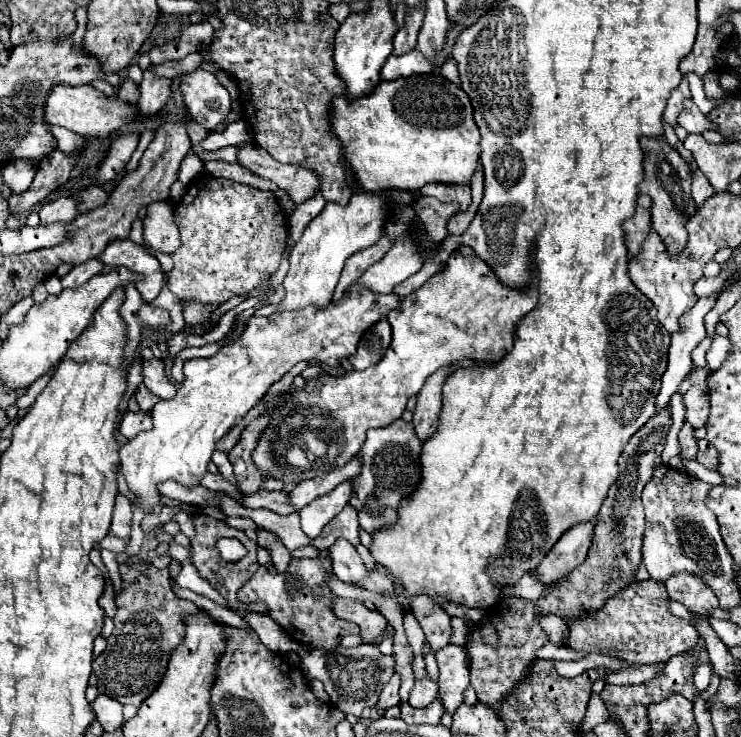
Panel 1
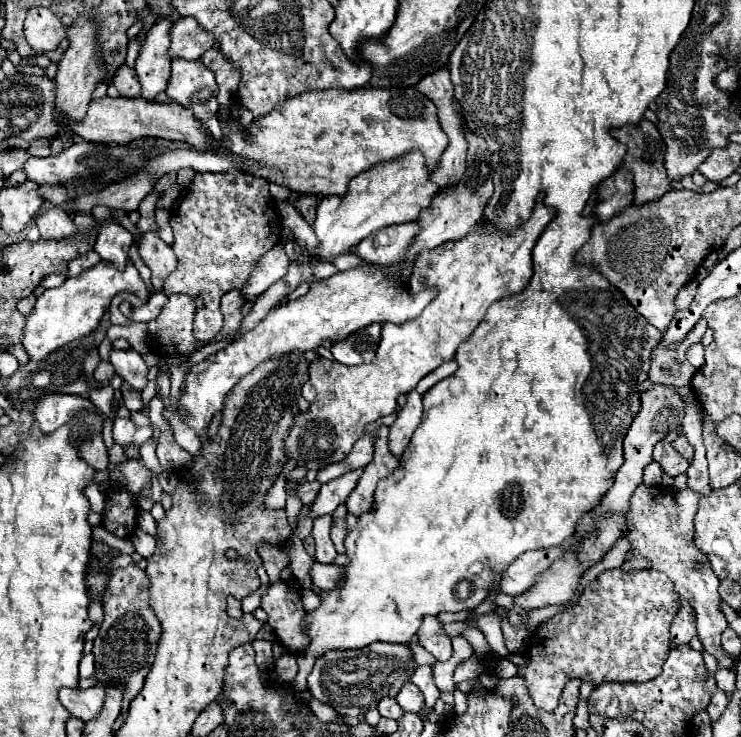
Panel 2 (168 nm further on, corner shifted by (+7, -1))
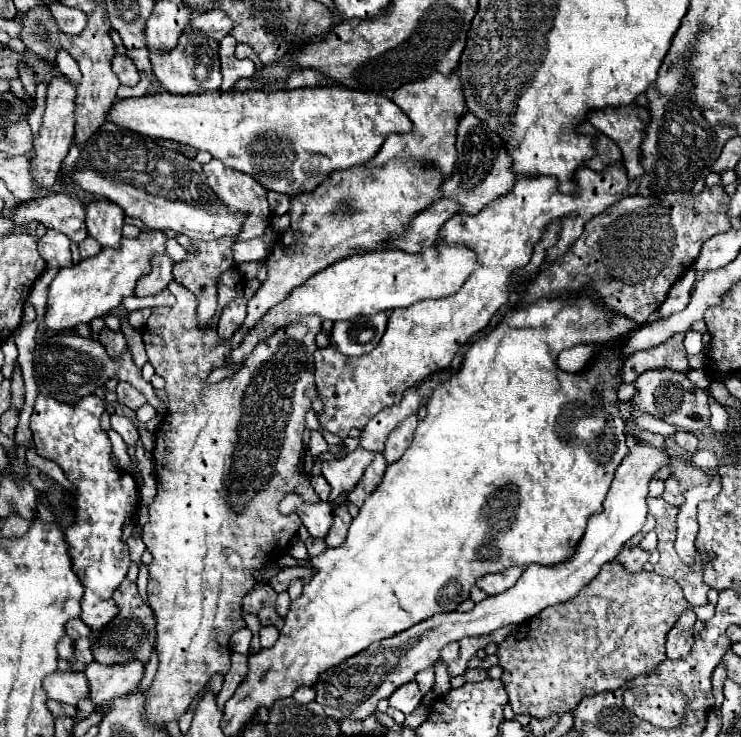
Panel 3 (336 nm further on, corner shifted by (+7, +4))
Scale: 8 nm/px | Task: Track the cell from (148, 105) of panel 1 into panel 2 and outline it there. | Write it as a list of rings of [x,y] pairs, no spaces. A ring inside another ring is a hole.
[[[157,20],[147,32],[145,44],[135,62],[135,72],[141,82],[141,98],[155,100],[157,94],[165,92],[169,76],[171,76],[171,60],[167,58],[167,46],[171,22]]]

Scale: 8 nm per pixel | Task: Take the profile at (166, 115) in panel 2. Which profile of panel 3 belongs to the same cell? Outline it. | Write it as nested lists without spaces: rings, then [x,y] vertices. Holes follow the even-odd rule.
[[[341,85],[327,87],[303,87],[283,91],[211,91],[203,95],[175,95],[159,91],[155,95],[143,95],[133,99],[121,99],[109,111],[109,121],[141,133],[145,137],[171,139],[195,147],[197,151],[209,151],[215,159],[221,159],[227,167],[243,171],[255,177],[267,191],[297,195],[307,193],[319,185],[331,171],[349,169],[353,165],[365,165],[381,149],[389,133],[409,133],[413,123],[409,117],[387,97],[377,93],[365,93],[347,89]]]

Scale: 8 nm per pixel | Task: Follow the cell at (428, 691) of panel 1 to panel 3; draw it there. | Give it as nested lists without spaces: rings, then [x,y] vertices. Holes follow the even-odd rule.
[[[415,681],[407,683],[407,685],[401,685],[391,697],[389,697],[389,707],[393,709],[399,709],[403,713],[411,713],[417,705],[421,703],[421,693],[419,693],[419,687]]]

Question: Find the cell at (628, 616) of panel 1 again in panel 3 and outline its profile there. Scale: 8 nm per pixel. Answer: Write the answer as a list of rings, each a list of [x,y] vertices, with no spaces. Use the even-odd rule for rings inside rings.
[[[611,561],[611,563],[605,563],[599,571],[599,575],[587,583],[571,601],[565,601],[561,605],[553,605],[553,607],[547,607],[543,609],[543,613],[539,613],[537,617],[525,621],[523,625],[519,625],[517,629],[513,629],[503,643],[499,643],[497,647],[497,657],[499,657],[499,667],[503,669],[503,675],[501,675],[501,681],[509,693],[509,705],[515,713],[519,715],[531,715],[535,719],[547,719],[551,715],[563,715],[567,711],[573,711],[583,697],[591,697],[591,695],[597,695],[601,691],[609,691],[609,689],[619,689],[621,685],[633,681],[637,675],[641,673],[651,673],[663,659],[665,659],[665,639],[667,639],[667,633],[671,631],[671,627],[675,625],[675,621],[679,619],[679,615],[687,609],[687,599],[683,597],[683,589],[677,585],[675,579],[665,579],[665,577],[659,577],[655,573],[647,573],[647,571],[641,571],[641,573],[627,573],[619,563]]]

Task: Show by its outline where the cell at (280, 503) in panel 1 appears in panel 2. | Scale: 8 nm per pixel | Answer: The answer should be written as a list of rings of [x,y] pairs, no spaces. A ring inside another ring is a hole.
[[[315,480],[315,482],[311,482],[311,484],[309,484],[309,482],[295,484],[293,488],[289,488],[289,492],[291,492],[293,496],[297,496],[297,498],[303,502],[303,506],[309,506],[309,504],[315,500],[319,488],[321,488],[321,484]]]

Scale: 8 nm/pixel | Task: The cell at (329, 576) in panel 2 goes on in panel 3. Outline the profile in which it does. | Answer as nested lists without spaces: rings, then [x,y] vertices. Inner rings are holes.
[[[287,567],[287,569],[281,569],[277,575],[273,575],[273,577],[269,579],[269,585],[271,585],[273,591],[281,593],[281,591],[287,591],[289,581],[293,581],[293,579],[307,579],[307,577],[313,577],[313,569]]]

